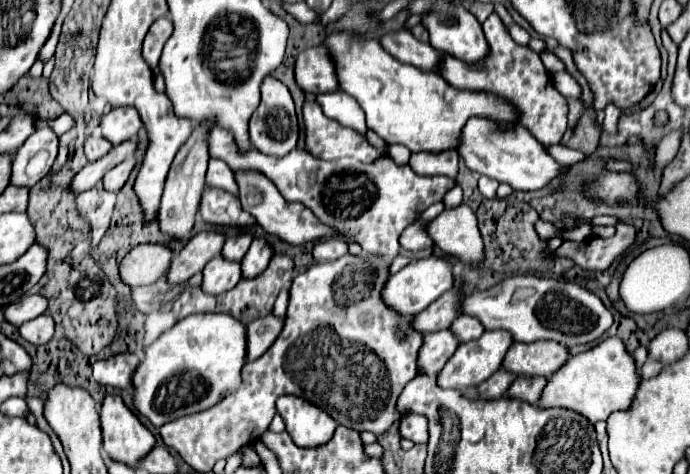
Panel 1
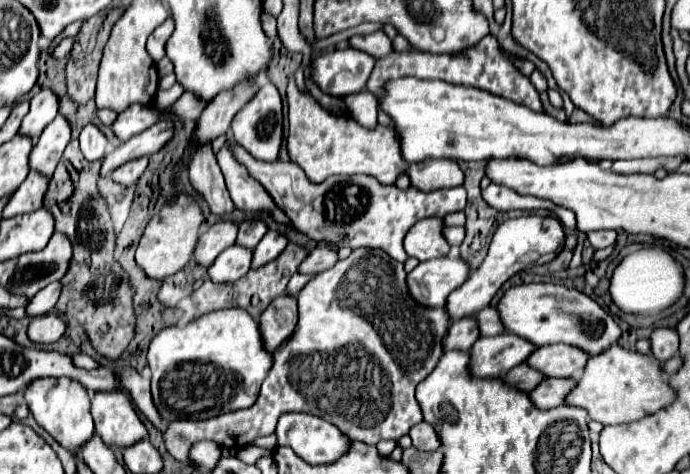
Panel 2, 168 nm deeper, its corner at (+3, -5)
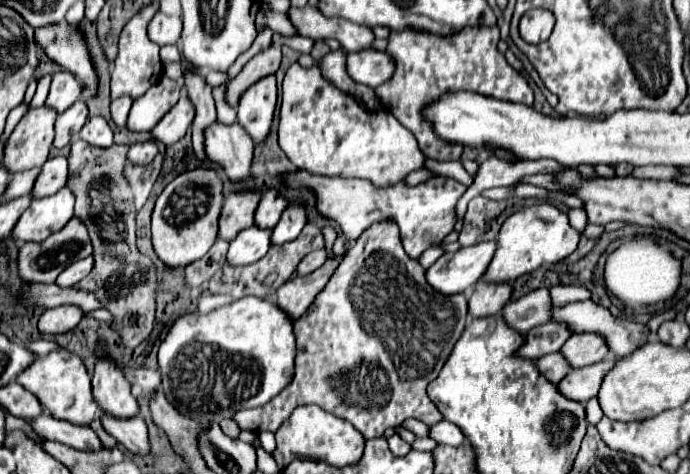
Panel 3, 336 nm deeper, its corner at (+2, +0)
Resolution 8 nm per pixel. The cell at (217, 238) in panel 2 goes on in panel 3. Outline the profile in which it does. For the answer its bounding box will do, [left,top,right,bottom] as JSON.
[220,190,260,240]

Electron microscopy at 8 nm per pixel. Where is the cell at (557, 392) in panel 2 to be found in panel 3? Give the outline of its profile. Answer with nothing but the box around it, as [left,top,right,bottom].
[558,358,616,402]

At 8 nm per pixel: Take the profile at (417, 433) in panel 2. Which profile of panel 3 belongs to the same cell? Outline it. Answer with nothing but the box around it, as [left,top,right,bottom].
[430,422,466,446]

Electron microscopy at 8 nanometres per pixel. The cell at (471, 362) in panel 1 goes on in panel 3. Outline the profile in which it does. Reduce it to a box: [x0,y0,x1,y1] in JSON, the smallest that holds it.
[518,320,572,360]

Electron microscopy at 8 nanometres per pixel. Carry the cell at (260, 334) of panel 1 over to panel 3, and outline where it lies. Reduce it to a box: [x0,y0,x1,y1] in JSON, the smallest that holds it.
[276,256,342,318]

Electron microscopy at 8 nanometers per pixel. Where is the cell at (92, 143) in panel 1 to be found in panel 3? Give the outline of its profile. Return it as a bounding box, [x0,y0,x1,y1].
[80,116,112,148]

